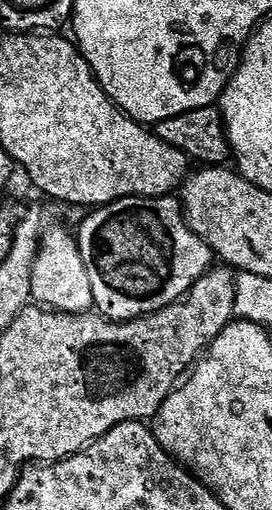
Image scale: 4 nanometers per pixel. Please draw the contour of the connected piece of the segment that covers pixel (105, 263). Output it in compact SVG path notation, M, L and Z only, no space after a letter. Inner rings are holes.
M127 197L86 215L75 236L91 277L94 308L107 319L128 321L155 313L182 299L214 266L212 249L189 228L176 198Z

